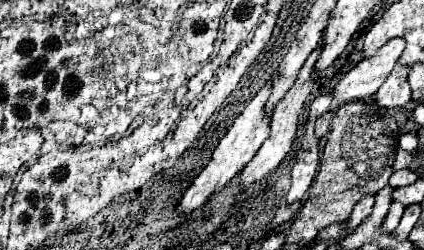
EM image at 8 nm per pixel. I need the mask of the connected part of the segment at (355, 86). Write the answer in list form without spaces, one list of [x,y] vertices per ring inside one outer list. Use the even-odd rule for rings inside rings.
[[[391,39],[373,57],[359,61],[349,73],[345,73],[339,79],[339,83],[335,85],[335,89],[331,93],[333,101],[331,101],[329,113],[319,117],[315,123],[315,137],[317,139],[327,135],[327,129],[329,129],[327,123],[337,107],[341,107],[349,101],[369,101],[375,95],[375,91],[381,87],[385,77],[395,67],[403,47],[405,47],[403,39]]]

